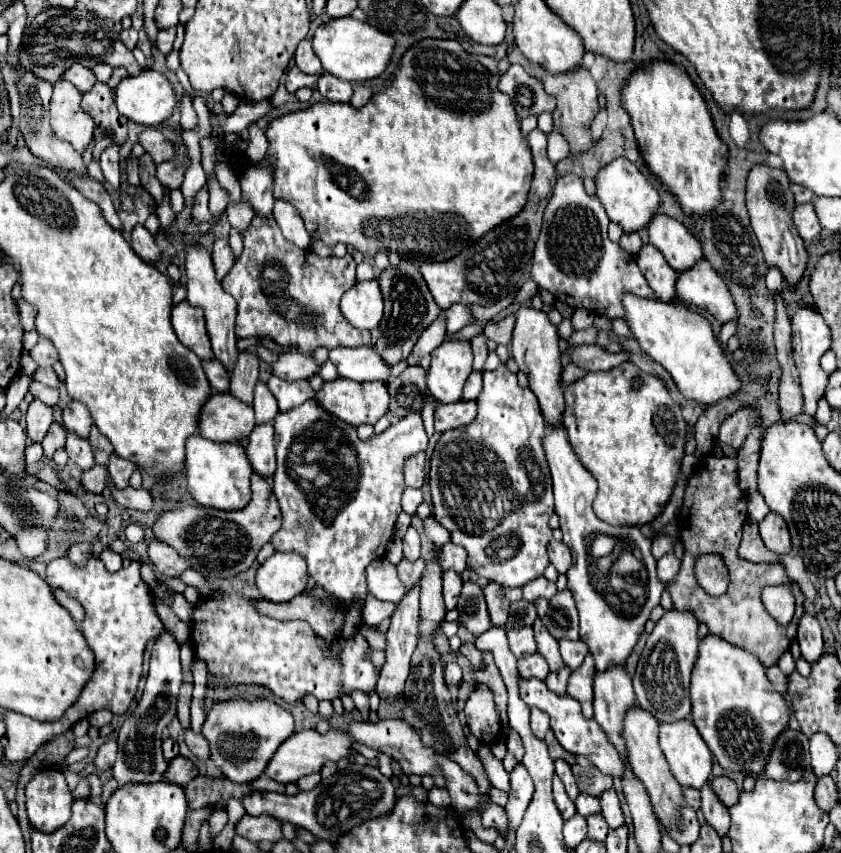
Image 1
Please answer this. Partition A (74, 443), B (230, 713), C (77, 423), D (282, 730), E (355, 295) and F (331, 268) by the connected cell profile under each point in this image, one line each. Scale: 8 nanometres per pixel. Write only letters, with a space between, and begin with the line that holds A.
A
B D
C
E
F

